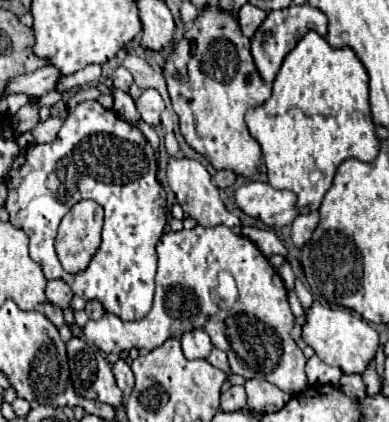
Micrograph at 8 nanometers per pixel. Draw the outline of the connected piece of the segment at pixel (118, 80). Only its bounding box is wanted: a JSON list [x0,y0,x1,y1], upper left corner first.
[111,65,133,91]

